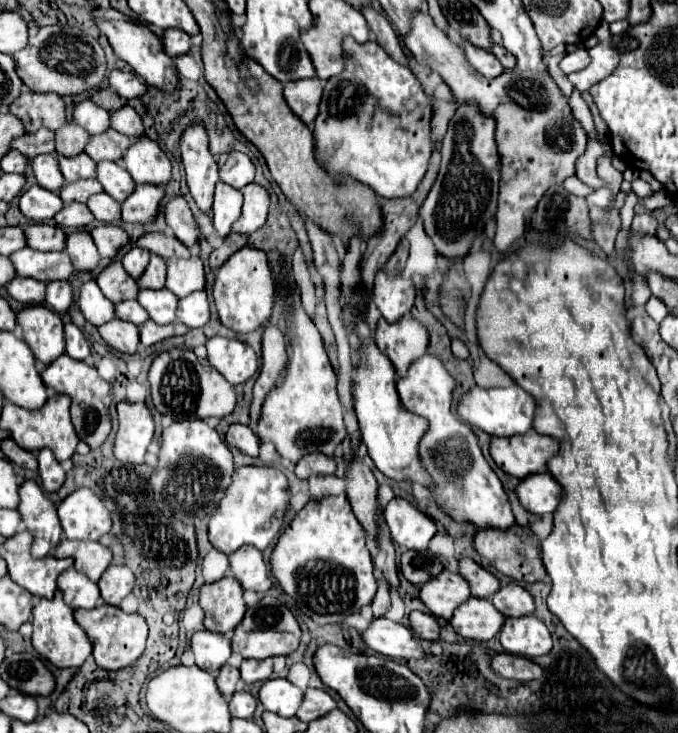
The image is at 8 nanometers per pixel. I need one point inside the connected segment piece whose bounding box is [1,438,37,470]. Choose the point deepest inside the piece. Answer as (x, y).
(16, 454)

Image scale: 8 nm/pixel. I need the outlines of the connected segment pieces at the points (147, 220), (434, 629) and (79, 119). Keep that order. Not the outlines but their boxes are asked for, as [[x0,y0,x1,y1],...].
[[123,186,165,224],[409,612,439,642],[73,100,111,136]]

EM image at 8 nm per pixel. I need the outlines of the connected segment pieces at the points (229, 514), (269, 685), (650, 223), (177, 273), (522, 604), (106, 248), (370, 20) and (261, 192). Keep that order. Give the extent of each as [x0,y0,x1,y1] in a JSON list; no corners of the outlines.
[[209,466,289,554],[259,678,303,716],[631,214,655,234],[167,254,205,298],[493,584,535,616],[91,224,129,260],[361,6,409,66],[233,184,269,234]]

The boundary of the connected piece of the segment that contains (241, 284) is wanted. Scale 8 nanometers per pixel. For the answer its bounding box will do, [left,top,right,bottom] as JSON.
[213,246,275,334]

